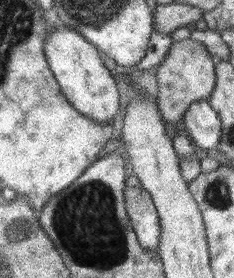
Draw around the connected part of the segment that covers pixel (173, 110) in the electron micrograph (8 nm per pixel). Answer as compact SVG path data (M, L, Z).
M190 37L171 44L161 66L157 69L158 108L166 123L178 128L185 110L191 103L209 99L216 82L215 62L205 45Z

